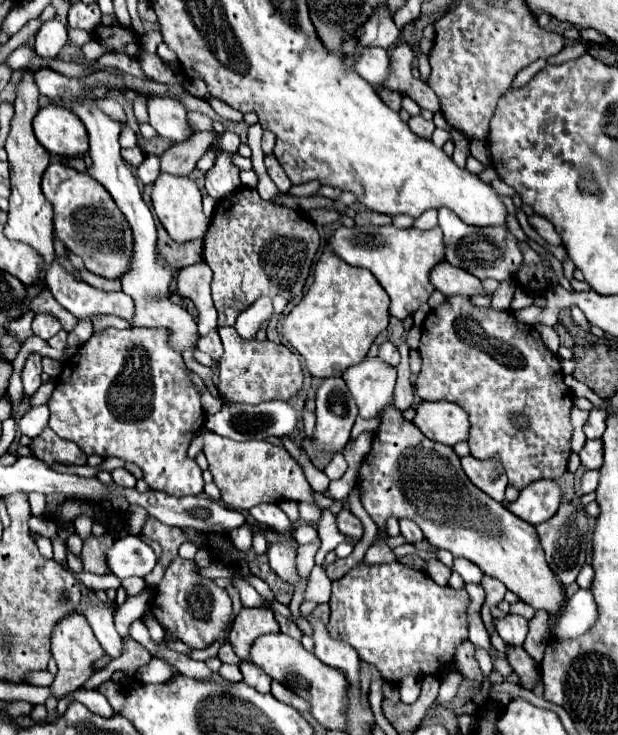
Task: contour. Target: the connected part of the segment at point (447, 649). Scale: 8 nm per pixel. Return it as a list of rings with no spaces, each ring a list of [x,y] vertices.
[[[399,562],[379,566],[355,566],[343,578],[333,582],[329,606],[329,632],[335,638],[351,644],[361,660],[377,666],[383,680],[393,684],[397,684],[405,674],[413,674],[417,678],[439,674],[445,668],[445,664],[453,658],[455,646],[463,638],[467,638],[467,592],[453,590],[451,586],[443,588],[435,584],[429,574],[417,572]]]

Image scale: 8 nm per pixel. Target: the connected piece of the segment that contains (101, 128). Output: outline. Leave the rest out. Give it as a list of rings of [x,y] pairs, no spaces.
[[[41,68],[35,72],[35,84],[39,88],[39,92],[43,96],[49,96],[49,98],[63,98],[65,100],[65,106],[71,108],[79,118],[81,122],[85,124],[87,132],[89,132],[89,156],[93,160],[93,164],[89,166],[89,174],[91,178],[95,178],[115,200],[117,208],[125,214],[129,226],[131,226],[131,232],[133,232],[133,254],[131,254],[131,262],[129,262],[129,268],[127,272],[121,276],[121,284],[123,284],[123,292],[127,292],[133,302],[135,302],[135,314],[133,314],[133,320],[127,322],[121,318],[113,315],[96,315],[92,317],[94,334],[101,332],[109,327],[117,329],[124,329],[131,327],[150,327],[150,328],[167,328],[171,330],[171,342],[173,342],[173,348],[177,352],[183,352],[187,346],[195,344],[199,334],[197,334],[197,324],[195,320],[191,318],[191,314],[171,302],[169,298],[169,284],[173,280],[173,272],[167,264],[161,262],[159,254],[157,254],[157,228],[155,228],[155,220],[153,220],[153,214],[149,212],[147,204],[143,202],[141,198],[141,192],[139,192],[139,186],[137,186],[137,178],[133,176],[133,172],[129,170],[129,166],[125,164],[125,160],[121,158],[121,146],[119,146],[119,132],[121,132],[121,122],[111,120],[107,114],[103,114],[97,106],[91,104],[89,98],[83,98],[83,82],[77,80],[77,78],[67,78],[67,76],[61,76],[59,72],[53,72],[49,68]]]

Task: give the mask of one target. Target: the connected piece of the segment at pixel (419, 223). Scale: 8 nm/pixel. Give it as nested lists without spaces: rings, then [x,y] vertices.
[[[427,210],[425,214],[421,214],[419,218],[415,218],[415,228],[419,230],[429,230],[437,226],[437,210]]]

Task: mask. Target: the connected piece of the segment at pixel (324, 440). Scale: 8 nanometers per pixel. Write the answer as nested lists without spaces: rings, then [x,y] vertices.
[[[327,378],[317,390],[317,428],[315,448],[323,452],[341,452],[349,440],[357,418],[357,404],[343,378]]]

